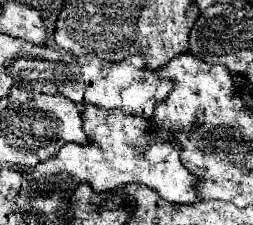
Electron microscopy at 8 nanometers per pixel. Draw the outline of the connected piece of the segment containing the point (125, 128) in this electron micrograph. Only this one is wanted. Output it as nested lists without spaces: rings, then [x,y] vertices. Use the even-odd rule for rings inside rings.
[[[84,105],[80,115],[84,119],[84,133],[88,141],[84,145],[68,143],[60,147],[56,157],[42,161],[34,169],[18,169],[34,187],[42,187],[54,181],[58,175],[68,175],[74,183],[88,183],[96,193],[112,191],[126,183],[142,183],[156,189],[166,201],[172,203],[194,203],[198,201],[194,193],[194,177],[180,163],[180,145],[176,141],[162,141],[148,135],[148,121],[138,115],[120,113],[120,109],[96,109],[94,105]]]

